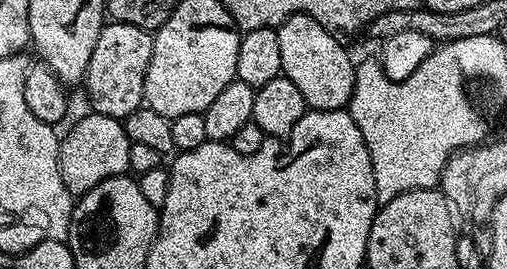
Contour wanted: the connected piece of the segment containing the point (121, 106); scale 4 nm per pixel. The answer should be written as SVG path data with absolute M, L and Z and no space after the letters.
M114 22L104 23L97 38L97 46L93 46L93 58L89 58L85 77L85 89L91 99L90 111L100 116L112 116L121 122L133 114L133 110L144 107L145 74L149 70L152 54L153 36L148 29Z

